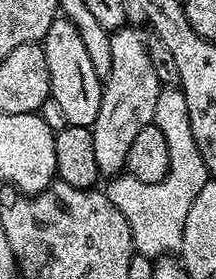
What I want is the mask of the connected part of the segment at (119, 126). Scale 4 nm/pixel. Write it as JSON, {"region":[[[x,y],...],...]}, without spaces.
{"region":[[[128,24],[111,35],[113,68],[109,68],[109,76],[103,84],[101,112],[97,112],[97,120],[91,127],[93,153],[97,155],[97,168],[103,176],[117,175],[126,167],[129,148],[137,132],[153,123],[161,89],[147,51],[148,39],[133,26]]]}

